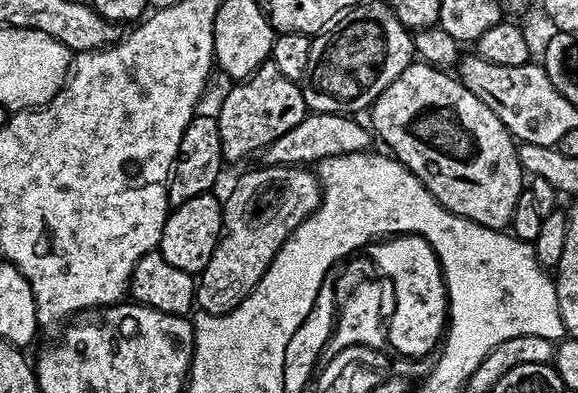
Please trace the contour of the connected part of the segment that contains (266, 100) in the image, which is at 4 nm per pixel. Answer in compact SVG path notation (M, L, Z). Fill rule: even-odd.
M262 62L249 77L236 81L235 86L223 98L217 117L221 132L223 157L228 163L239 162L250 154L258 155L277 136L285 136L289 128L301 124L308 114L305 96L300 83L289 80L289 76L277 69L277 64Z

